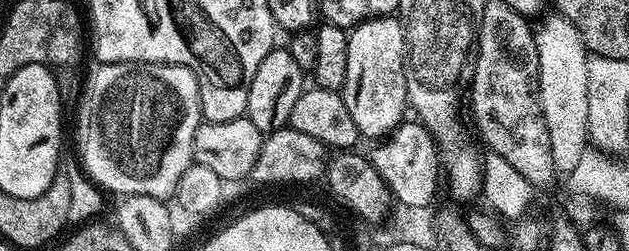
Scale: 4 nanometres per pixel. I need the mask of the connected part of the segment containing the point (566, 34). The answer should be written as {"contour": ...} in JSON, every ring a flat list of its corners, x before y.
{"contour":[[553,17,536,31,538,41,538,89,542,96,542,112,550,127,551,153,557,170,568,173,580,165,580,155,588,146,588,96,585,65,586,46,567,19]]}

